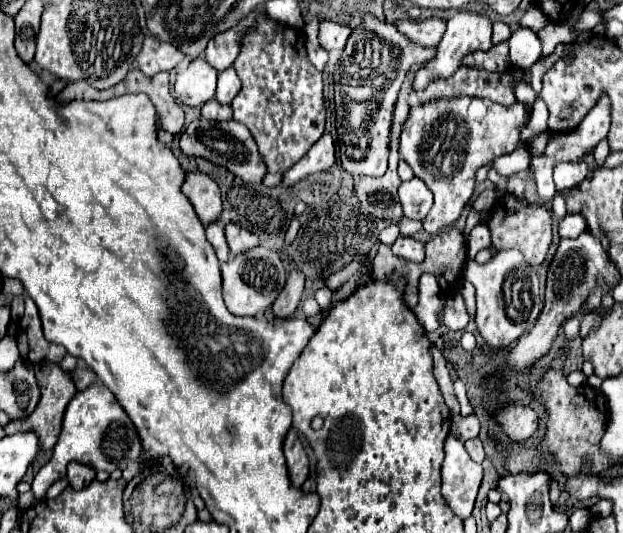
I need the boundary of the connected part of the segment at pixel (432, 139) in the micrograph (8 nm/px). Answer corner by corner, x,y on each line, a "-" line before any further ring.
462,97
462,99
438,99
430,103
416,103
410,109
410,115
402,127
400,135
400,153
404,161
412,167
414,175
420,177
434,193
434,205
430,213
424,219
424,231
430,235
436,235
438,229
452,225
462,211
466,209
468,201
474,193
474,175
478,167
484,167
492,163
498,155
508,155
518,147
524,147
532,157
542,155
542,149
546,149
548,141
552,139
550,131
542,131
532,135
526,143
522,141
522,131
528,127
530,115
526,115
526,107
522,103
514,103
512,107
504,107
500,103
494,103
490,99
478,99
478,97

